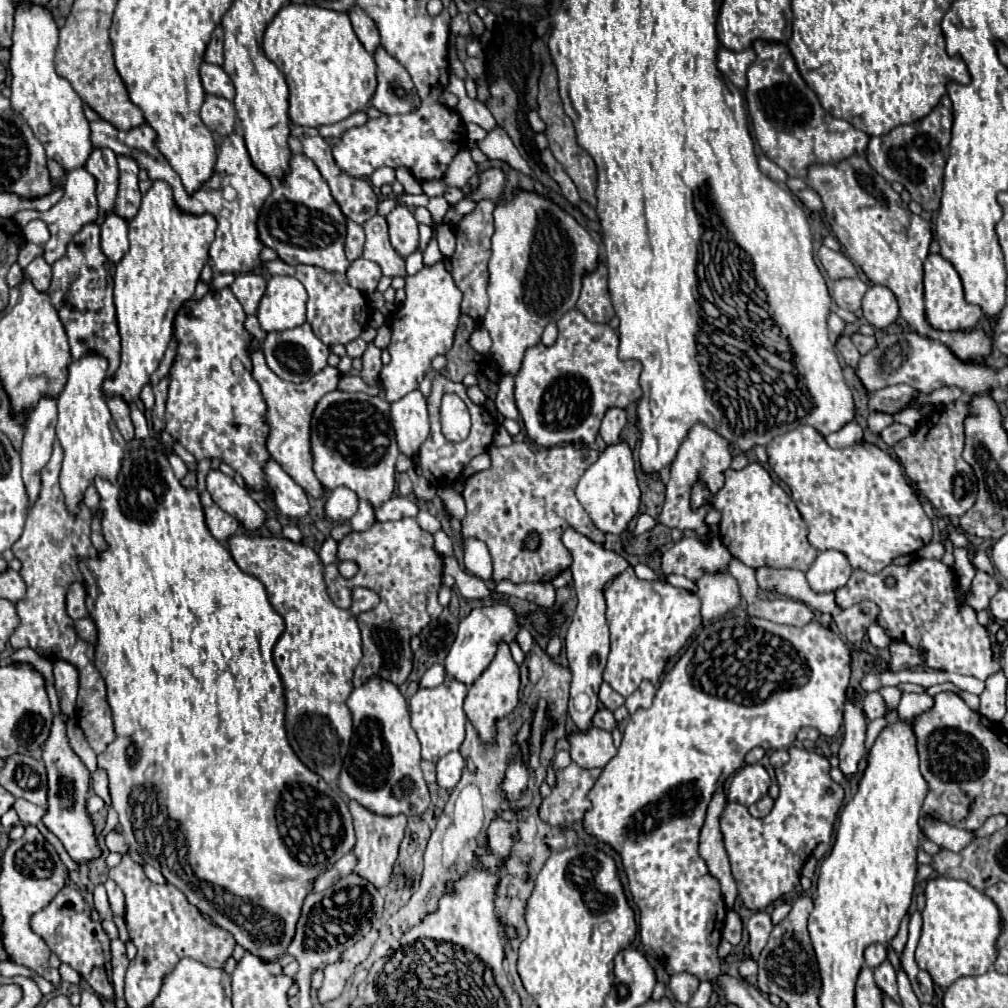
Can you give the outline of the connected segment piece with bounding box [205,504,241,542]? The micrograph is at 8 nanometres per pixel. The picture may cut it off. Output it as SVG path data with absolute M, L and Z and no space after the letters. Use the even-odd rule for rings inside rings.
M217 504L205 508L205 520L207 520L207 526L211 530L211 534L217 538L217 540L227 540L229 536L233 536L237 530L239 530L239 520L233 518L231 514L223 512ZM233 524L235 524L235 530L233 530Z

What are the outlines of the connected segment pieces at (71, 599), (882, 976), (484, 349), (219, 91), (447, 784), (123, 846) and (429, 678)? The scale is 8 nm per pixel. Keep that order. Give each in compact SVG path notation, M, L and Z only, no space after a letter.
M73 582L67 590L67 614L73 620L85 618L87 608L85 608L85 588L81 582Z
M885 960L873 972L875 972L875 982L881 988L881 992L887 994L893 1002L901 1004L901 998L897 994L897 982L895 982L895 968L893 968L893 964L889 960Z
M477 328L473 332L473 348L479 354L487 354L491 350L491 338L489 338L489 334L487 334L485 328Z
M203 62L201 64L201 82L203 82L203 88L207 94L221 96L227 100L233 100L233 96L235 96L235 88L231 84L231 78L223 70L223 66Z
M449 752L437 762L437 784L441 788L453 790L463 774L463 768L465 768L463 756L459 752Z
M115 830L107 834L107 838L105 838L105 844L107 844L107 848L109 848L111 852L119 852L119 854L125 854L125 852L129 850L129 846L127 846L125 838L123 838L121 834L117 834Z
M433 664L433 666L423 674L419 686L421 686L421 688L435 688L435 686L439 686L443 680L445 680L445 668L443 668L443 664Z

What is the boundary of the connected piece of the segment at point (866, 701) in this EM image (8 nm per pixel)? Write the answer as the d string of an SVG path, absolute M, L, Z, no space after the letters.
M869 692L865 698L863 698L863 712L867 716L867 720L875 720L879 716L883 716L885 712L885 700L879 692Z

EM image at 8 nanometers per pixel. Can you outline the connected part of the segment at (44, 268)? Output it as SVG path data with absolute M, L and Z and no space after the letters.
M37 256L27 268L25 268L25 276L33 282L33 286L41 292L45 292L49 288L51 282L51 266L45 262L43 256Z

